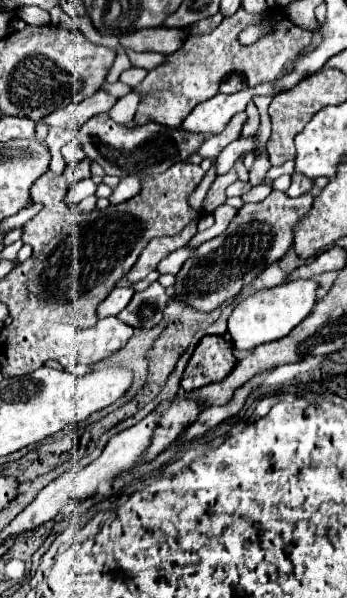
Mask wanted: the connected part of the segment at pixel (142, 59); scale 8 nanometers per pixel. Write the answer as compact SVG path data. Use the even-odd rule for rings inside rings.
M124 49L124 51L126 51L126 55L128 55L128 59L130 59L130 63L132 63L134 67L142 67L142 69L146 69L146 71L156 69L156 67L162 65L164 59L168 57L168 55L164 55L164 53L136 53L136 51L132 51L132 49Z

